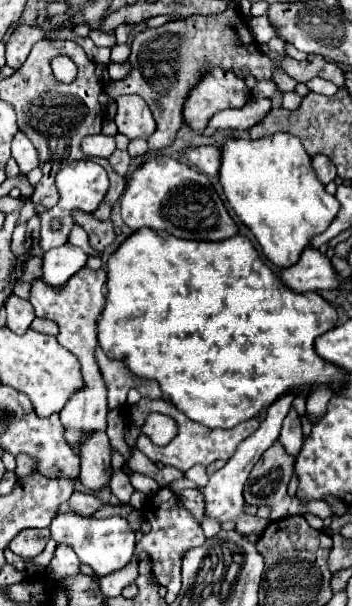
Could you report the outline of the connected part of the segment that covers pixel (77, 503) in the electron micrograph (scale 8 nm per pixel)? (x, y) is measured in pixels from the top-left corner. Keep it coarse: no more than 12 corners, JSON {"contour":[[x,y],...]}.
{"contour":[[75,490],[57,512],[77,510],[93,516],[103,502],[89,492]]}

